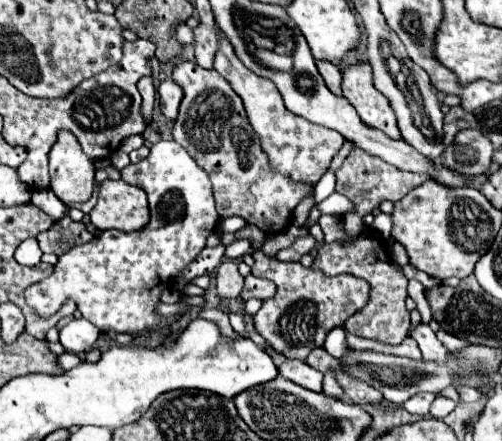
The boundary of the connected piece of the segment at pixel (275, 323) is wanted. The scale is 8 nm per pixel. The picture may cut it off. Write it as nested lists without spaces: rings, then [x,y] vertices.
[[[259,249],[253,251],[253,259],[255,265],[251,267],[251,273],[255,277],[271,279],[277,285],[275,297],[265,299],[253,317],[255,327],[273,349],[285,353],[289,359],[305,361],[311,349],[323,345],[329,329],[343,325],[369,301],[369,283],[349,273],[327,277],[301,263],[285,263],[277,257],[267,257]]]

